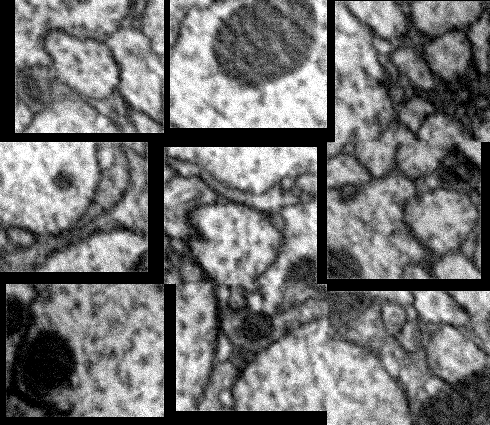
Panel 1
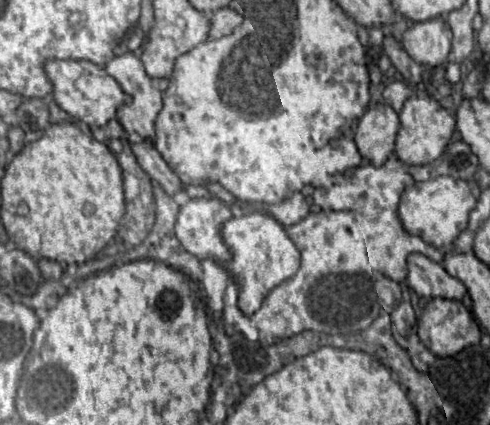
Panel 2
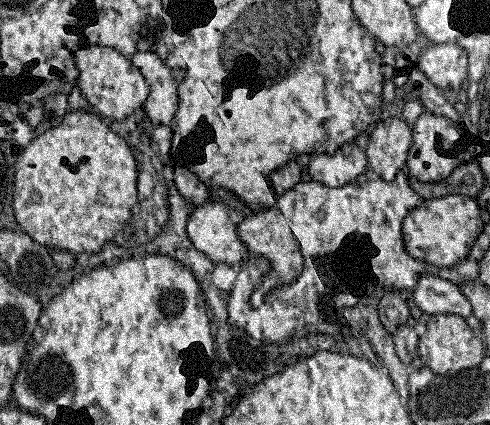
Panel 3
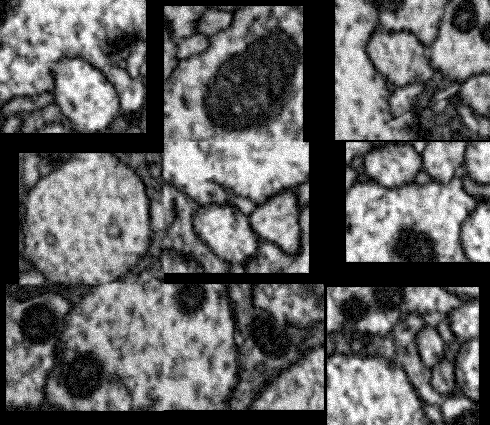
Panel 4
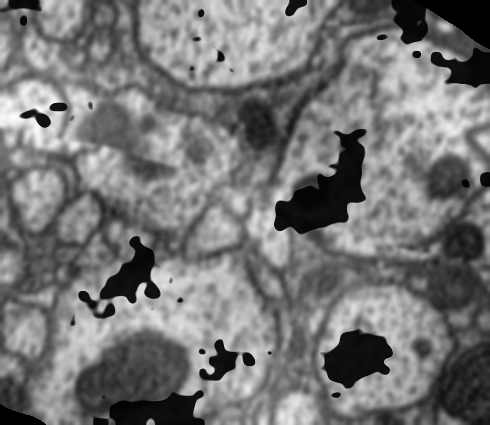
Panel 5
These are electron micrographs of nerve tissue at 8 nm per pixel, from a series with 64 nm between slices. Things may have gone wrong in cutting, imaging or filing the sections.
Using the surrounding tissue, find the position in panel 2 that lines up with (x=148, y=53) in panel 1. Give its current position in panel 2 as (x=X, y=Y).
(x=143, y=79)

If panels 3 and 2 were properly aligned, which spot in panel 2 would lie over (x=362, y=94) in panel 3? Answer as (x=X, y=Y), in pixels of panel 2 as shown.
(x=345, y=81)

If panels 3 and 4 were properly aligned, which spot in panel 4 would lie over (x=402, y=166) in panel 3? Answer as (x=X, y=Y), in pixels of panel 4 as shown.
(x=459, y=169)

